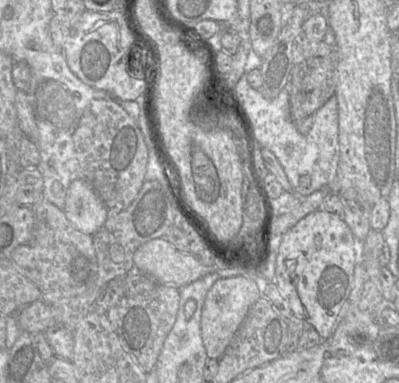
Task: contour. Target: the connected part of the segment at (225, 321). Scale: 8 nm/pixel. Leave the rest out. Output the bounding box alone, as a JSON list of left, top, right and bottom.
[201,276,262,360]

